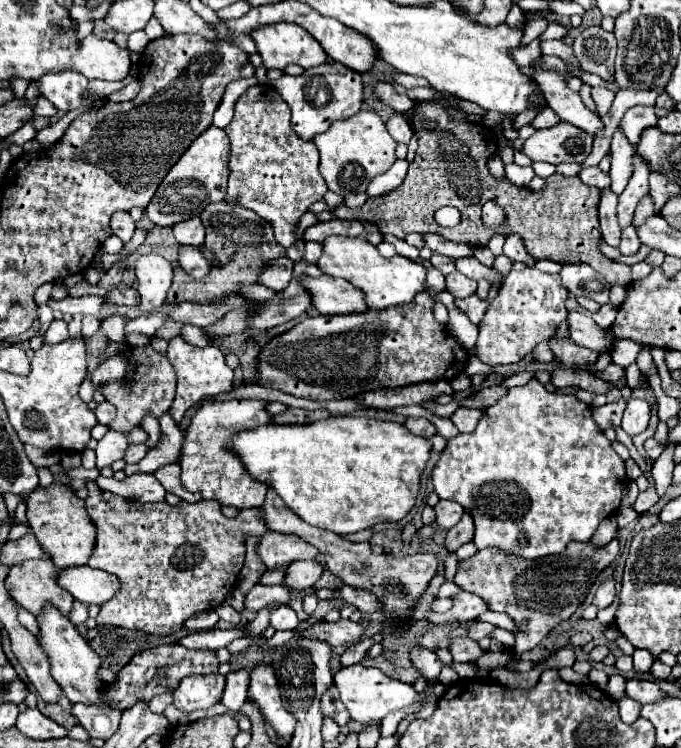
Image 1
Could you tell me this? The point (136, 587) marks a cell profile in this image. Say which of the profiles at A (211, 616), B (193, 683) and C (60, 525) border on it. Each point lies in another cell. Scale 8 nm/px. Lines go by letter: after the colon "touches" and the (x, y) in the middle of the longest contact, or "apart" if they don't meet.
A: touches (195, 613)
B: apart
C: touches (95, 529)

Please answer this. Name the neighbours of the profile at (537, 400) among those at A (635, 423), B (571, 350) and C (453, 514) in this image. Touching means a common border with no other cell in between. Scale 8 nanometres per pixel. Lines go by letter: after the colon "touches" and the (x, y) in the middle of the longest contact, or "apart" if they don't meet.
A: apart
B: apart
C: touches (454, 501)

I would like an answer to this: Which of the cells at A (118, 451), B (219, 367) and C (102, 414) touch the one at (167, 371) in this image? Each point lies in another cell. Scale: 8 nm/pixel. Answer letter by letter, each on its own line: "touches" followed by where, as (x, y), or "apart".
A: touches (118, 429)
B: touches (176, 380)
C: touches (115, 409)

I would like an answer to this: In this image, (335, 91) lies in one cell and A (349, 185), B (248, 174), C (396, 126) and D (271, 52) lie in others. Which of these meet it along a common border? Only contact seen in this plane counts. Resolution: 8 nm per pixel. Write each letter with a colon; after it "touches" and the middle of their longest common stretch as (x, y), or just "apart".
A: touches (335, 121)
B: touches (290, 114)
C: apart
D: touches (316, 65)

